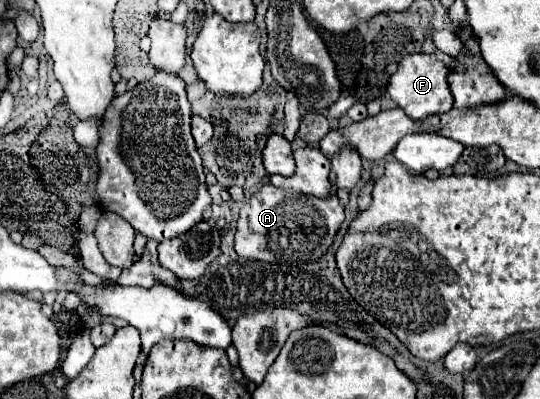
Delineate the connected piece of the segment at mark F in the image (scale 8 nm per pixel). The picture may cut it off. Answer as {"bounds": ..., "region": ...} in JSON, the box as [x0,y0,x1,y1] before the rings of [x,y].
{"bounds":[387,53,453,121],"region":[[[413,53],[413,55],[407,55],[399,63],[399,69],[391,75],[389,85],[387,85],[387,93],[407,113],[407,117],[411,117],[415,121],[419,121],[427,115],[447,113],[453,107],[451,89],[447,85],[447,73],[449,73],[449,69],[441,61],[437,61],[435,55]]]}

